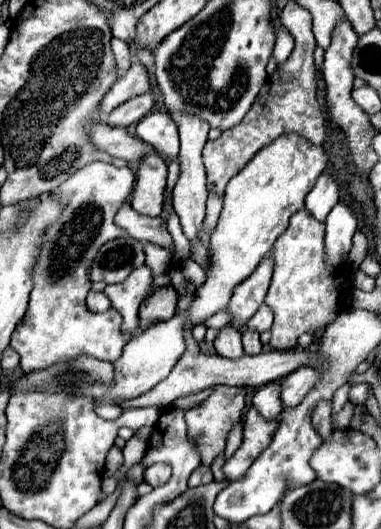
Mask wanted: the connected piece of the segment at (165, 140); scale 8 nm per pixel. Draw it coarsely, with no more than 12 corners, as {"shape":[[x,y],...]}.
{"shape":[[152,112],[136,134],[168,156],[168,186],[180,174],[178,128],[168,112]]}

